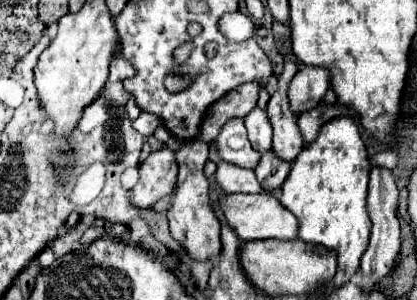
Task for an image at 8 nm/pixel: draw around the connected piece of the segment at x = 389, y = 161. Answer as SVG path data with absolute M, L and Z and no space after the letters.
M389 148L389 150L381 150L369 156L371 166L383 166L383 168L393 168L397 164L397 150Z

